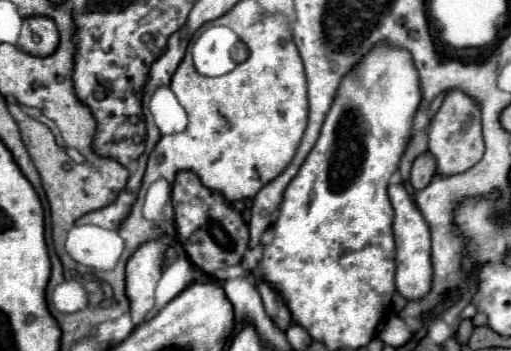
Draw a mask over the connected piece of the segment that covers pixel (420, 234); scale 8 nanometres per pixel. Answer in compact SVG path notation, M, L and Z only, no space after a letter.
M390 184L388 196L394 206L394 236L396 236L396 290L404 298L422 298L430 290L430 226L402 184Z

